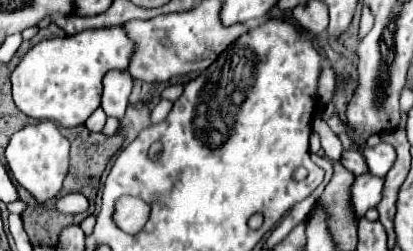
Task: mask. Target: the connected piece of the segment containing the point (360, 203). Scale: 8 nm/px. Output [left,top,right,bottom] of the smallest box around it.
[352,174,384,218]

